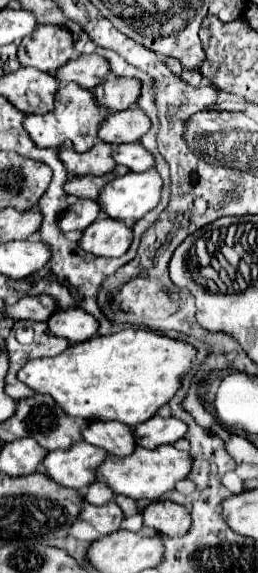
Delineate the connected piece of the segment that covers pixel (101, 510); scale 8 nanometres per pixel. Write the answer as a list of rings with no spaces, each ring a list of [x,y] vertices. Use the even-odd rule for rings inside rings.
[[[115,501],[101,505],[101,507],[91,505],[91,503],[83,503],[79,519],[89,521],[97,529],[99,535],[109,535],[109,533],[115,533],[117,529],[121,529],[123,511]]]

